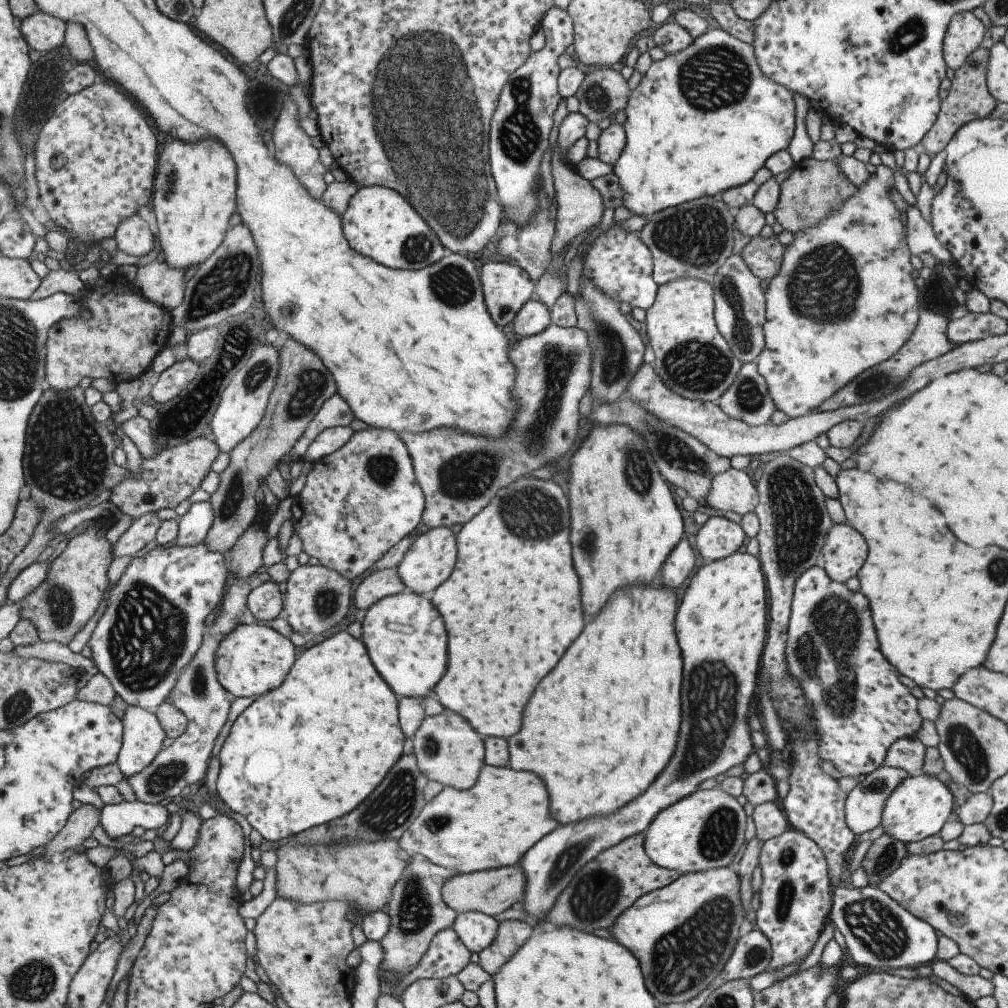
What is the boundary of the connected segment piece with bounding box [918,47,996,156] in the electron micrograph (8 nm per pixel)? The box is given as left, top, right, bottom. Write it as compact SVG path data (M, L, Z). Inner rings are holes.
M977 47L968 54L963 64L954 70L950 88L947 96L940 102L940 109L933 126L920 140L918 148L924 150L930 156L937 154L955 134L955 131L969 121L989 117L995 108L995 99L989 94L986 87L986 70L988 61L988 50Z

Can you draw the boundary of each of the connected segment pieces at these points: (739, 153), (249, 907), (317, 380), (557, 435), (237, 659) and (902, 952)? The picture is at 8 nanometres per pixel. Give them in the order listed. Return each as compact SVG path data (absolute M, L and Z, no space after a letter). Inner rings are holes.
M707 29L703 34L692 40L692 43L683 50L667 53L658 61L653 61L639 83L631 89L626 102L625 121L622 124L625 137L625 146L619 158L612 164L615 176L618 178L619 186L623 191L623 204L629 212L648 217L654 212L659 212L667 207L674 207L692 201L701 196L712 197L717 192L745 184L751 177L764 166L765 160L773 153L786 150L789 140L793 136L794 104L792 92L782 84L774 83L766 77L759 68L754 53L754 48L747 43L737 40L723 29Z
M254 862L254 867L261 868L264 872L262 879L262 891L250 900L245 900L243 903L239 903L236 908L237 914L244 918L256 919L265 908L276 897L276 872L274 867L263 867L259 862Z
M287 337L278 349L278 377L268 398L265 412L257 426L229 452L229 465L220 472L220 481L209 502L213 522L209 525L202 542L209 553L229 550L247 526L254 520L257 504L253 494L259 486L259 478L275 467L297 442L307 423L317 414L319 407L336 392L334 380L323 368L317 356Z
M550 324L533 336L513 342L506 355L508 362L514 366L510 396L518 407L505 436L487 438L453 428L399 434L424 496L420 521L427 528L450 528L466 523L499 488L506 487L535 468L541 468L549 460L563 456L575 442L580 421L577 404L590 385L592 350L586 332L577 325L558 327Z
M263 623L244 624L221 637L213 655L213 666L217 682L229 695L259 696L281 684L293 664L293 656L295 647L285 636Z
M866 885L861 889L847 889L838 886L832 890L829 922L832 922L844 938L844 951L854 964L871 968L914 968L919 964L931 964L936 959L938 937L935 929L920 918L901 908L882 890Z

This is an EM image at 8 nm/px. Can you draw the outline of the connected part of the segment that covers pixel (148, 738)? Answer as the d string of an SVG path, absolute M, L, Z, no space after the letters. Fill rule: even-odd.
M127 707L121 718L122 743L116 765L123 777L139 772L161 750L165 734L153 711Z

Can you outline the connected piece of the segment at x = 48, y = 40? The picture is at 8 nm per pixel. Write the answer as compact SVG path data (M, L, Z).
M35 12L19 22L18 26L29 50L37 50L43 54L48 50L55 50L63 44L65 24L61 20Z

